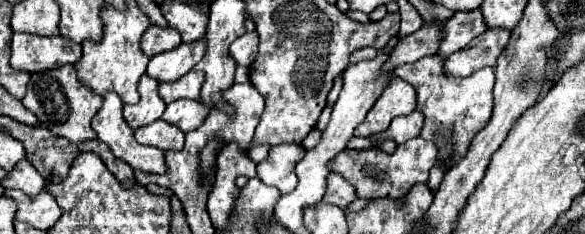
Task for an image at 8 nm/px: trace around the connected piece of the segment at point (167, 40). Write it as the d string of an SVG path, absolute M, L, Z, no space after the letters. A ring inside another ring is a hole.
M150 25L146 29L146 33L142 35L140 39L140 49L142 53L146 53L148 57L154 57L162 51L168 51L168 49L174 49L180 45L180 33L172 27L168 29L158 29L158 25Z

